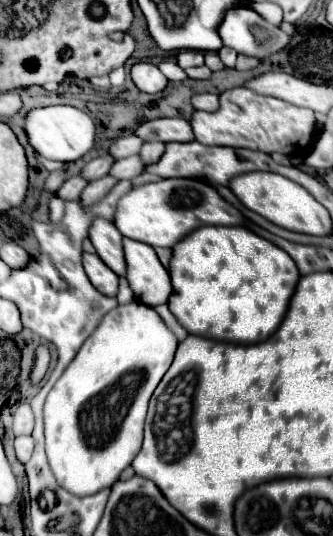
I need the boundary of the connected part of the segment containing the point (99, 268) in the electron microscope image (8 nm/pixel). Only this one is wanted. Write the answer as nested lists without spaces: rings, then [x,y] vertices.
[[[84,253],[82,259],[84,259],[84,271],[92,281],[94,289],[98,289],[106,297],[114,297],[118,293],[118,275],[114,275],[112,269],[108,269],[98,255]]]

